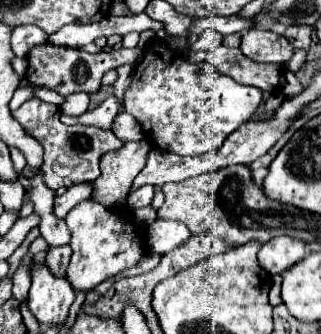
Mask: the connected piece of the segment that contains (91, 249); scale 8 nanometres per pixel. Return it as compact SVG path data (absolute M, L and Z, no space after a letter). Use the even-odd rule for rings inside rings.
M93 200L79 202L69 214L67 214L67 226L75 240L81 238L81 270L67 270L69 284L75 292L89 292L103 280L131 268L137 264L141 256L145 256L147 246L143 242L143 228L141 224L135 226L133 218L127 214L109 212L101 204ZM145 246L145 250L143 250Z

